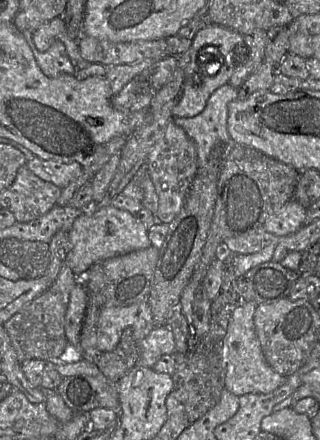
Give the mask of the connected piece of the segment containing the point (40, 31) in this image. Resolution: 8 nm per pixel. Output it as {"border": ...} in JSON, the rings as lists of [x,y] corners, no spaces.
{"border":[[[55,17],[43,23],[32,32],[32,39],[36,48],[40,51],[48,50],[55,41],[61,41],[67,54],[77,70],[90,65],[85,61],[79,51],[77,40],[71,36],[63,17]]]}

